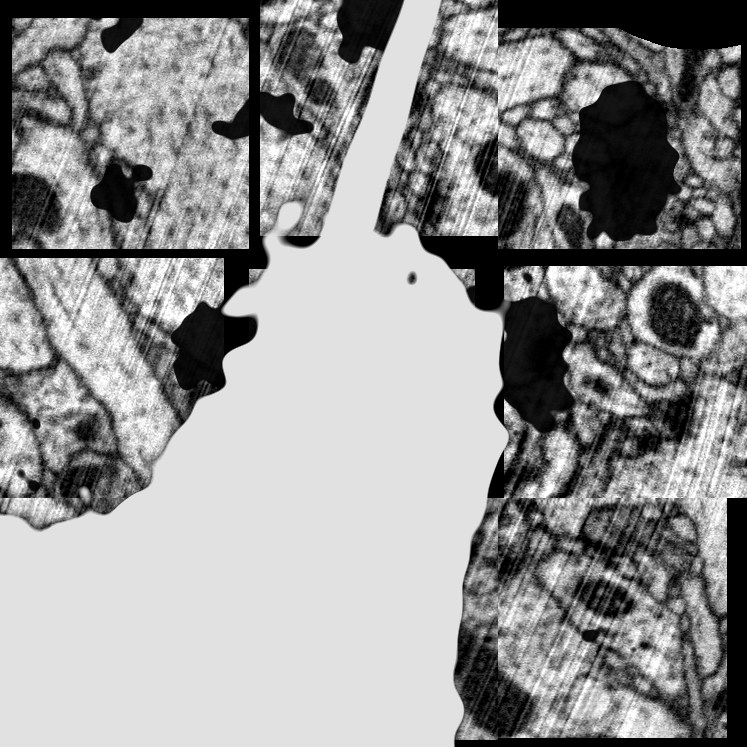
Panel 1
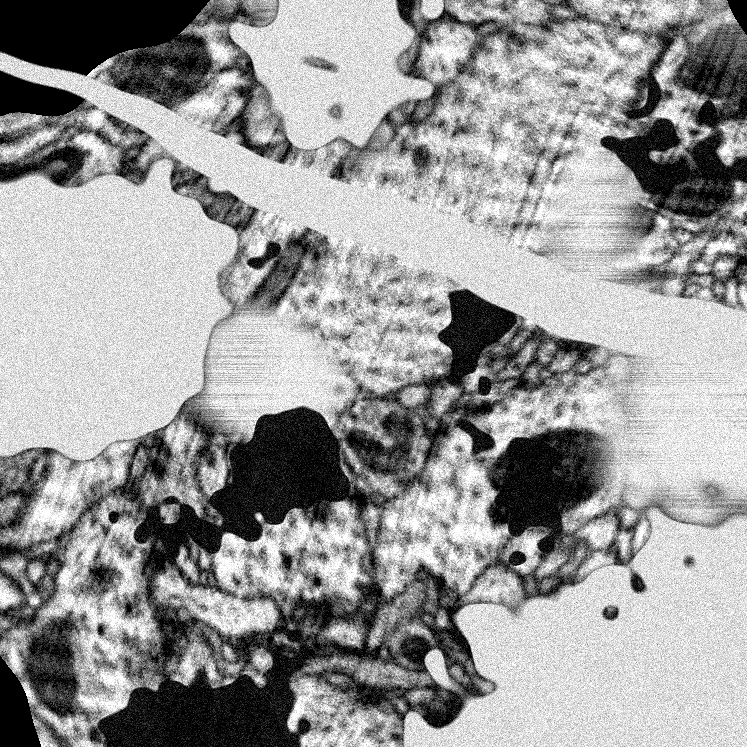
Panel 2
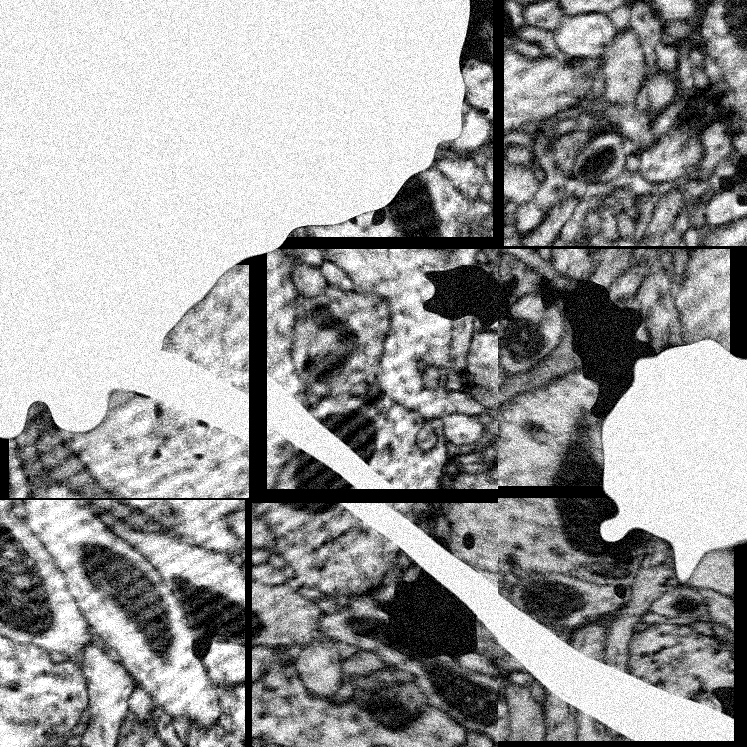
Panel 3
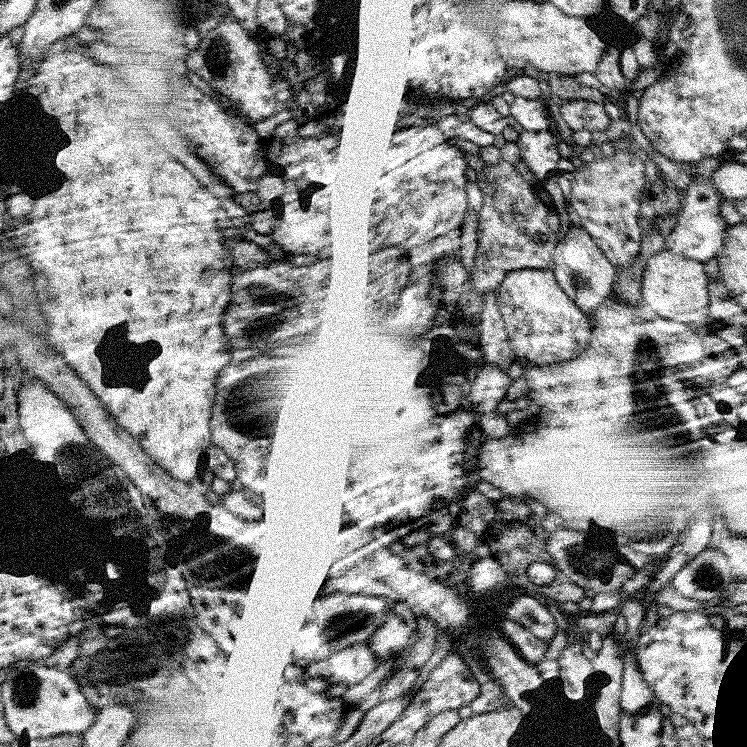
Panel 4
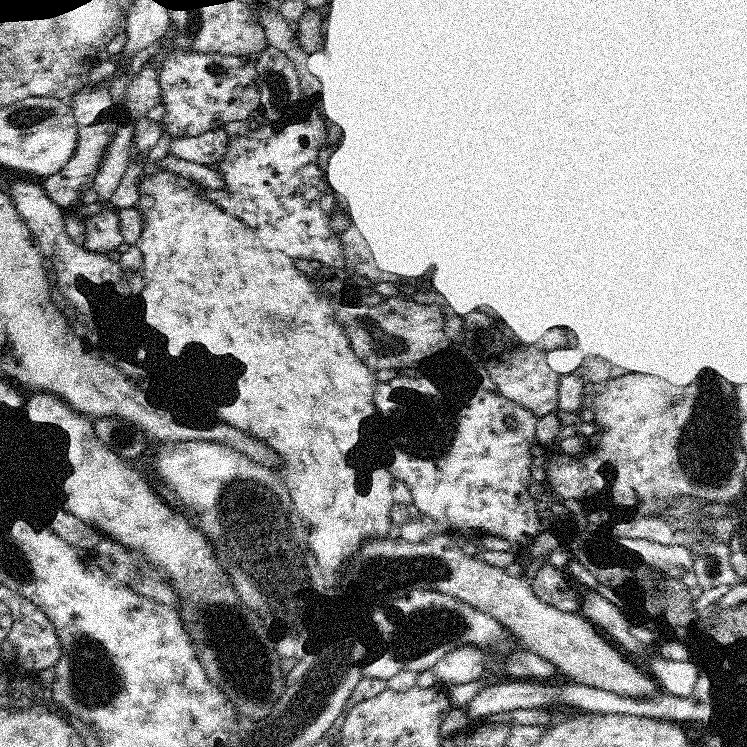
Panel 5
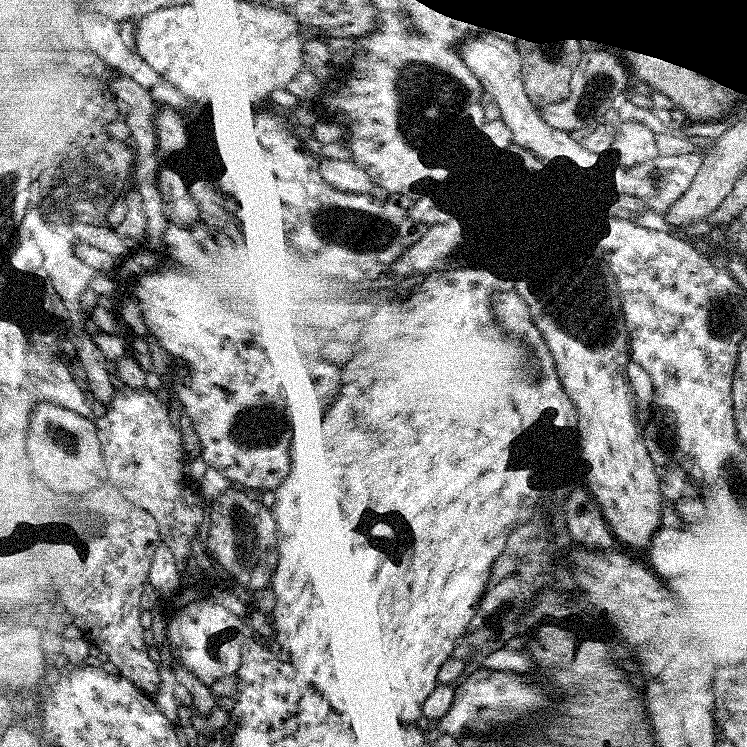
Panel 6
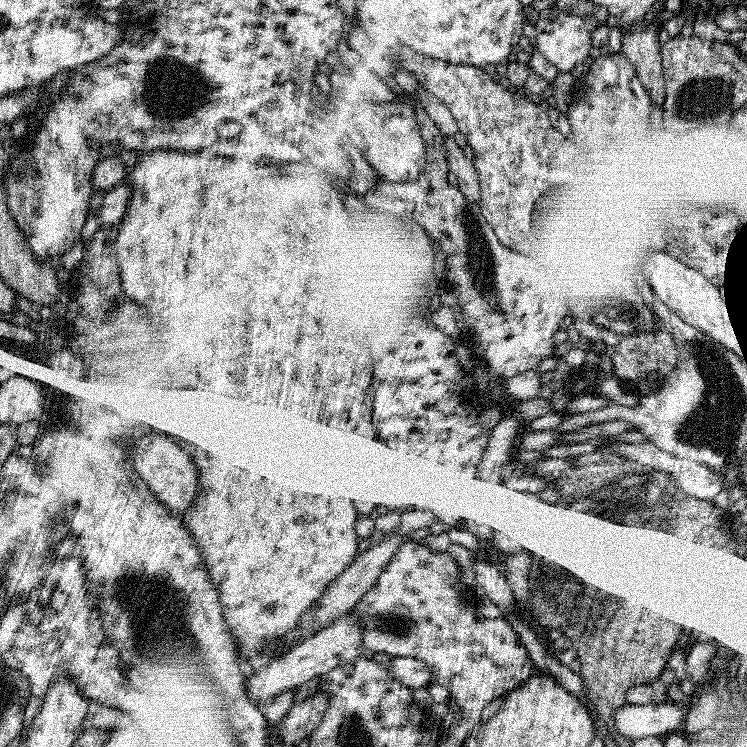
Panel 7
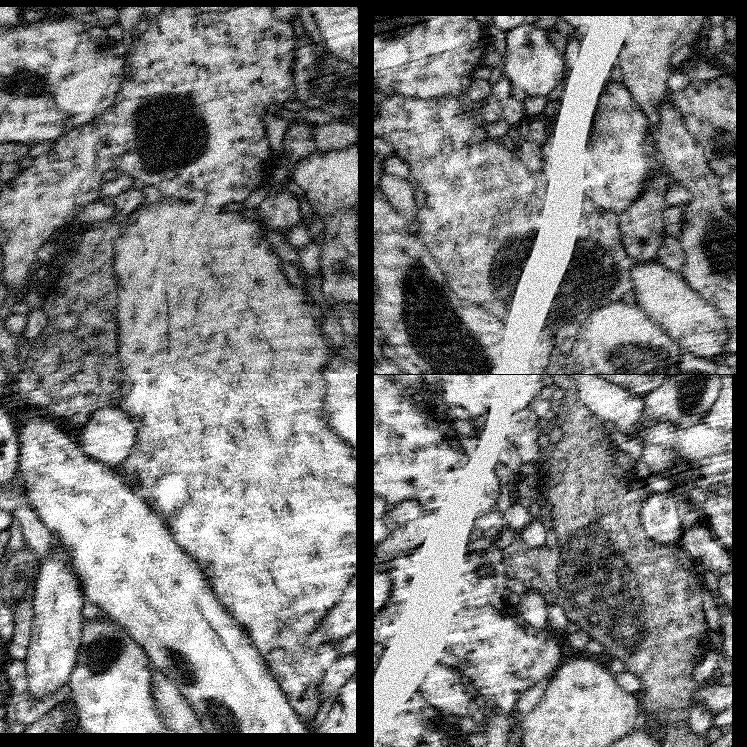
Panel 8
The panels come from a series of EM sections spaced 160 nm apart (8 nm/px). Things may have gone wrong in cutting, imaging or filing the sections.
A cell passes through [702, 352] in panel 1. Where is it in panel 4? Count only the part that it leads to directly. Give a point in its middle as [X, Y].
[585, 269]

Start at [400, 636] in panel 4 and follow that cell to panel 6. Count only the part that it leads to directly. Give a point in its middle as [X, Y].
[342, 175]

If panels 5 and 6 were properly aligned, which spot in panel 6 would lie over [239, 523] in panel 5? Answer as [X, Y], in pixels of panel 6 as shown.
[542, 377]

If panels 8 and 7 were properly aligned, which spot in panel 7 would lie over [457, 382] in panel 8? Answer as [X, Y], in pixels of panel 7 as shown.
[488, 338]

